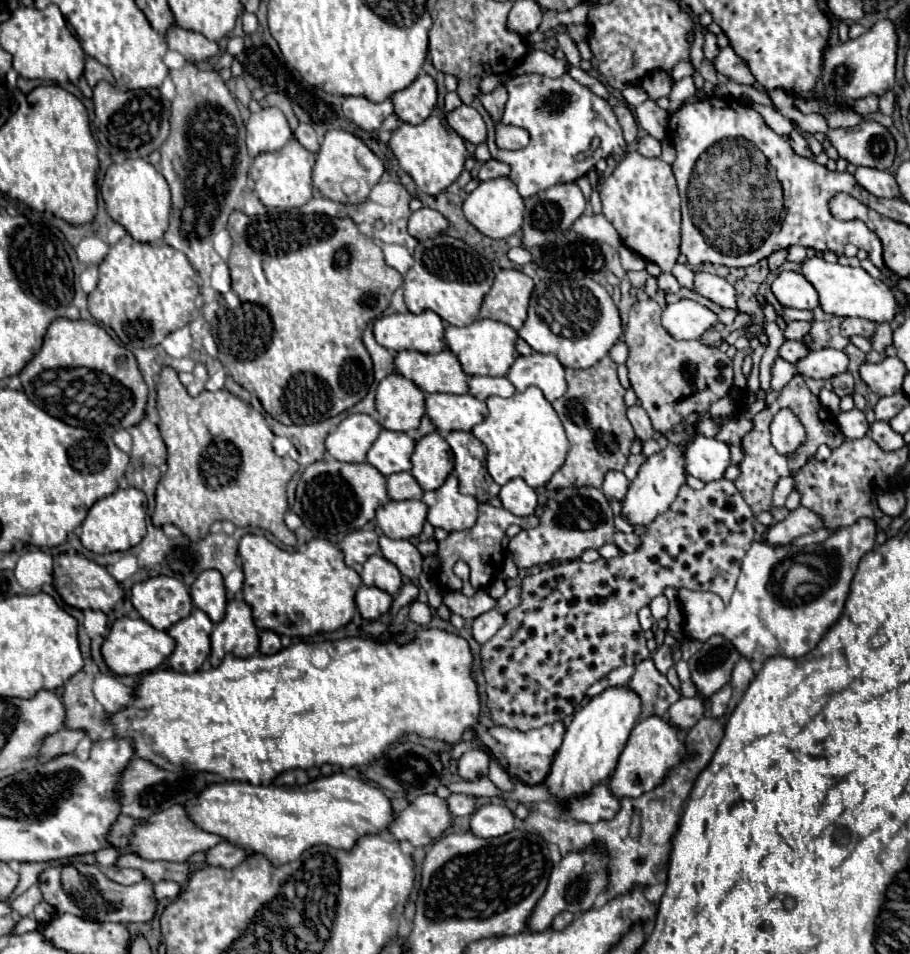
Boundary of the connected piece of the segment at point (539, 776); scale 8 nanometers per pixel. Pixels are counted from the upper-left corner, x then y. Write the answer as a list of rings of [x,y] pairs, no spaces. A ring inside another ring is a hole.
[[[554,722],[536,730],[520,732],[520,730],[510,730],[504,726],[494,726],[482,734],[476,736],[482,744],[486,744],[492,750],[492,756],[502,764],[502,768],[514,776],[520,778],[524,784],[540,784],[546,778],[546,772],[550,772],[550,764],[554,760],[554,754],[558,752],[564,736],[564,724]]]

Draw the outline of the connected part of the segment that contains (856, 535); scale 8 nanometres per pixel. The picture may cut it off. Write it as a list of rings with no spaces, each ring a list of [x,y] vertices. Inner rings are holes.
[[[870,518],[856,520],[850,528],[838,528],[822,544],[806,546],[812,552],[812,584],[786,584],[786,572],[794,564],[794,550],[790,546],[770,546],[766,542],[752,542],[742,560],[734,594],[724,602],[712,592],[694,592],[682,588],[678,600],[684,608],[684,636],[706,642],[710,636],[726,636],[738,652],[748,660],[766,662],[772,656],[802,658],[812,652],[826,628],[842,614],[850,582],[856,574],[860,558],[874,548],[876,524]],[[824,564],[824,566],[814,566]]]

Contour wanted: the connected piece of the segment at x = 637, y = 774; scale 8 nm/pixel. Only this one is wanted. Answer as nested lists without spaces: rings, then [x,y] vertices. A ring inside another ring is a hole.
[[[660,716],[644,718],[630,732],[628,744],[626,744],[624,752],[620,754],[616,772],[608,780],[608,784],[610,784],[612,792],[614,792],[614,796],[618,796],[618,798],[624,798],[624,796],[638,798],[644,792],[650,792],[658,784],[662,784],[662,780],[666,778],[666,774],[674,766],[678,766],[684,760],[686,754],[688,754],[688,746],[682,740],[680,728],[676,728],[674,724],[670,724],[668,720],[664,720]]]

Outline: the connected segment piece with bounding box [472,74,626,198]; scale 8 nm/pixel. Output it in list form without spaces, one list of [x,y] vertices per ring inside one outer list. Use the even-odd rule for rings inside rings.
[[[522,74],[506,82],[510,94],[504,110],[504,122],[528,130],[530,144],[522,150],[500,150],[494,144],[494,122],[476,98],[472,106],[482,114],[488,126],[488,148],[492,158],[510,164],[510,180],[518,186],[522,198],[528,198],[540,190],[546,190],[554,184],[574,182],[584,176],[596,162],[576,162],[576,156],[590,148],[592,138],[604,142],[604,158],[614,154],[620,158],[626,152],[626,142],[622,138],[622,128],[616,120],[616,114],[608,100],[596,96],[590,88],[578,84],[572,76],[562,74],[560,78],[546,78],[538,74]]]

